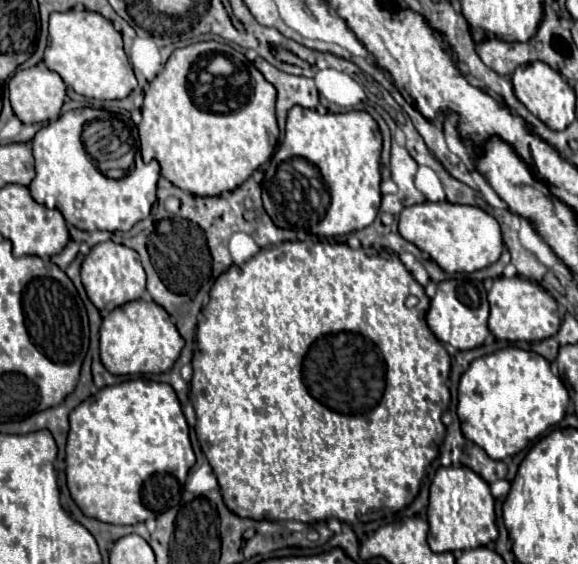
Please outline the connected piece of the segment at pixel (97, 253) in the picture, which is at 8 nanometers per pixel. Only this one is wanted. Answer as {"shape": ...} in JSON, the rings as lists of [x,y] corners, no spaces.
{"shape":[[[113,241],[99,243],[89,251],[89,255],[83,259],[83,265],[81,265],[81,279],[89,299],[101,311],[103,309],[111,311],[115,307],[121,307],[123,303],[135,301],[145,291],[145,271],[137,257],[137,251]]]}

